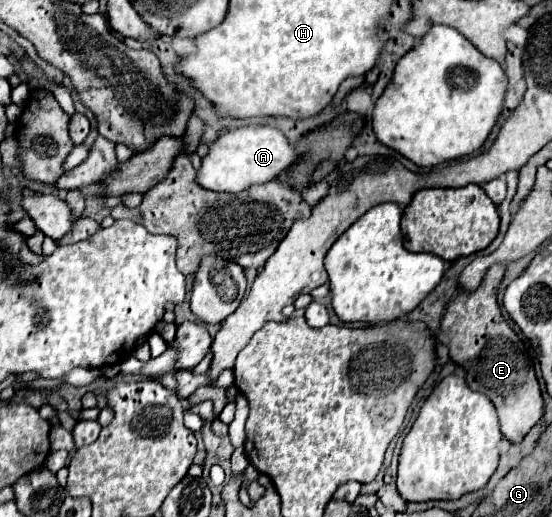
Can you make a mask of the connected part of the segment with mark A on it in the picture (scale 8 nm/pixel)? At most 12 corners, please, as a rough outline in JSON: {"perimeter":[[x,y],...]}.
{"perimeter":[[271,126],[221,134],[195,182],[213,192],[265,184],[297,160]]}

